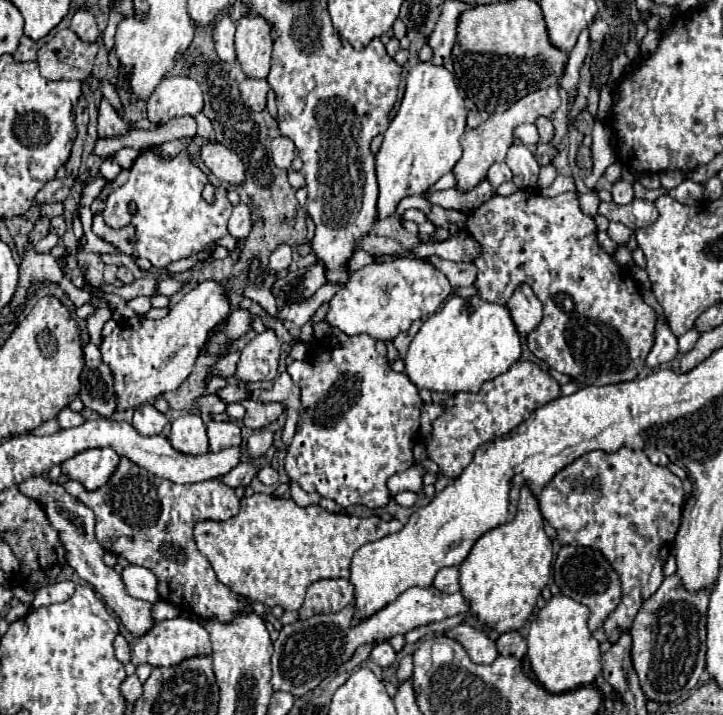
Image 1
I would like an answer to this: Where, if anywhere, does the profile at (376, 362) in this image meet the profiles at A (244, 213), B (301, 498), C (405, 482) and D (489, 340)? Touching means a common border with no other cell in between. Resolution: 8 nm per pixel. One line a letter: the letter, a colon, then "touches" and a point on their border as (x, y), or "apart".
A: apart
B: touches (305, 490)
C: touches (394, 474)
D: touches (411, 382)

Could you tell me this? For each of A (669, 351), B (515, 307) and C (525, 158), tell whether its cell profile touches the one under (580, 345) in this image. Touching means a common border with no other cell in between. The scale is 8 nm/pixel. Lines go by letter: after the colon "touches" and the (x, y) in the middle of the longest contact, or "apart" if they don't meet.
A: touches (652, 344)
B: touches (538, 300)
C: touches (528, 189)

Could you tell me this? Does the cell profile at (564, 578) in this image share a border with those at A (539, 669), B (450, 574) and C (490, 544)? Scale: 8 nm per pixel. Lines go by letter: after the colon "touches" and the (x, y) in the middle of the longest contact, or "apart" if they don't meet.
A: touches (582, 604)
B: apart
C: touches (551, 567)

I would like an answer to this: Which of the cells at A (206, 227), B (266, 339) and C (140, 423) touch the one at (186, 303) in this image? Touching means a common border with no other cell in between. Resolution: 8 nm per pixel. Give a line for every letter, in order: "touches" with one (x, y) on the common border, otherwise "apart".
A: apart
B: apart
C: touches (142, 404)

